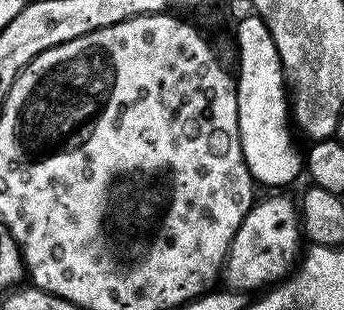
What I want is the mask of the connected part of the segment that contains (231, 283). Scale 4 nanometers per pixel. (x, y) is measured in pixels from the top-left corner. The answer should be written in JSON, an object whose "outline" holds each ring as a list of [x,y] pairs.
{"outline":[[[274,193],[271,199],[263,203],[262,200],[255,202],[244,217],[240,229],[236,229],[224,264],[224,283],[226,279],[225,286],[229,290],[250,293],[253,287],[265,288],[277,284],[285,280],[299,262],[298,246],[304,243],[300,207],[295,200],[293,203],[282,194],[286,193]]]}

